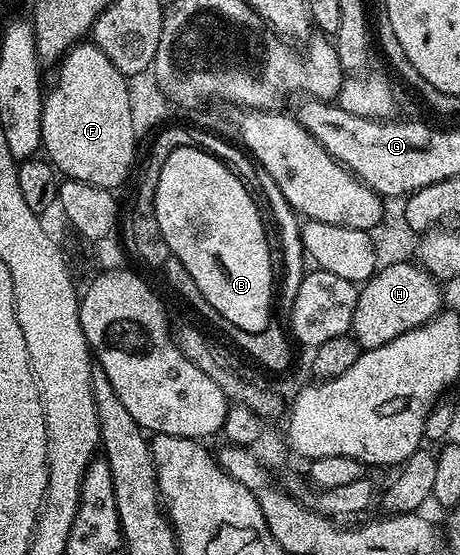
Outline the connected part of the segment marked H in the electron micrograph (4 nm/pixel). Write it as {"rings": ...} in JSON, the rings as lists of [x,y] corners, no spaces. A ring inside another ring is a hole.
{"rings":[[[410,260],[375,270],[367,282],[361,283],[358,292],[350,325],[353,338],[363,350],[371,350],[388,344],[388,340],[396,340],[396,336],[404,336],[404,332],[420,328],[443,309],[442,290],[438,286],[441,286],[439,279]]]}

